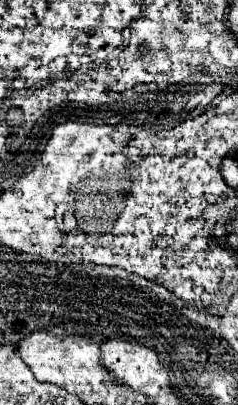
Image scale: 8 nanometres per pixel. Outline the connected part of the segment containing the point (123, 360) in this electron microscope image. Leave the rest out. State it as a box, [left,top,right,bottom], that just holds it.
[100,340,170,386]

